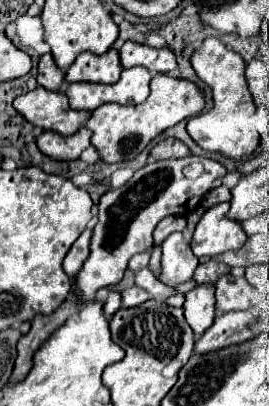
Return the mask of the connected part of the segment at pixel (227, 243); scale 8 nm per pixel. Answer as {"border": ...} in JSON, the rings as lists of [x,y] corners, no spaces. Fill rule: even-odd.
{"border":[[[221,202],[209,208],[199,220],[191,240],[191,248],[197,258],[223,254],[227,250],[241,248],[247,242],[249,236],[245,234],[241,222],[231,220],[227,212],[229,202]]]}

